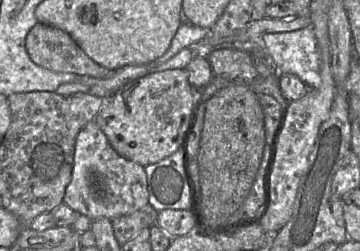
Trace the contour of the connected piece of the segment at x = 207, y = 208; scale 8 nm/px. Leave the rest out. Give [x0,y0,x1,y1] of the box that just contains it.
[187,83,266,225]

